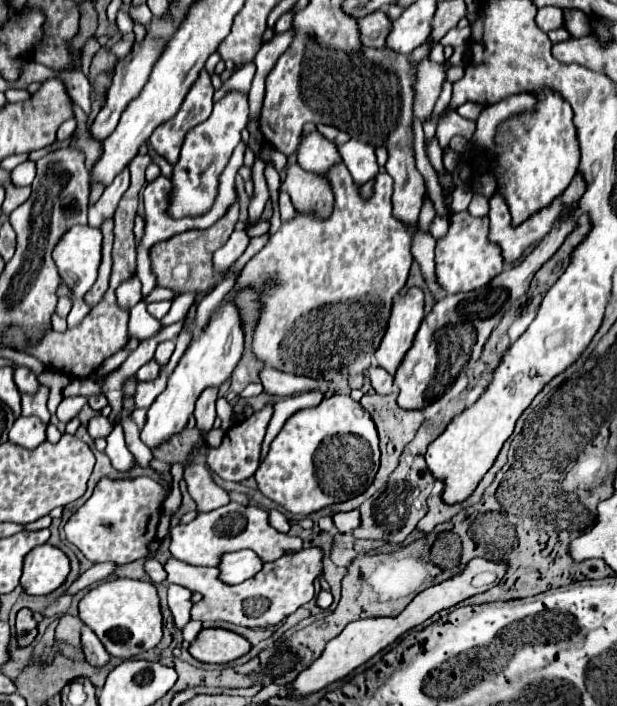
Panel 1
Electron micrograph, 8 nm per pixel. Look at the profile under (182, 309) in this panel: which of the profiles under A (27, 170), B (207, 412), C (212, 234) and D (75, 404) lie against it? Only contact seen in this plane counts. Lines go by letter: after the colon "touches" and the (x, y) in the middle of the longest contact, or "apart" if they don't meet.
A: apart
B: apart
C: touches (188, 292)
D: apart

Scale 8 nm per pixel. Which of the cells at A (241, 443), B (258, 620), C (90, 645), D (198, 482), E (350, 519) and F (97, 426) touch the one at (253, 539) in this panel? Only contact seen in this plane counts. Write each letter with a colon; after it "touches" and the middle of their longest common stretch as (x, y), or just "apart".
A: apart
B: touches (191, 563)
C: apart
D: touches (214, 509)
E: apart
F: apart

